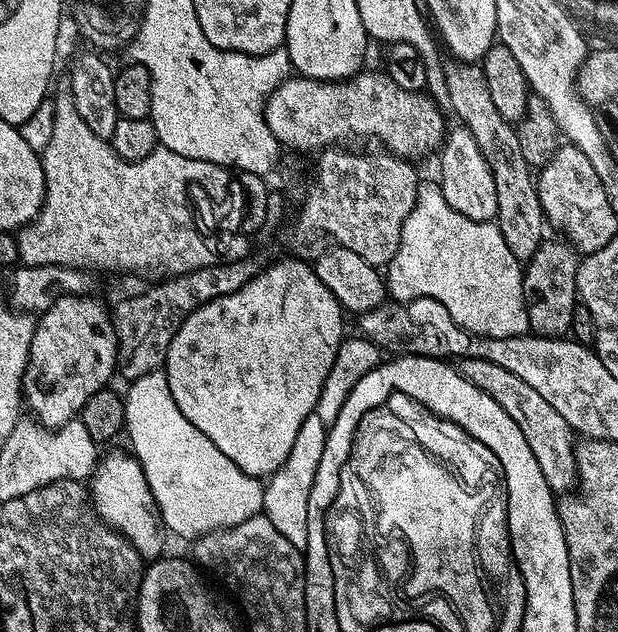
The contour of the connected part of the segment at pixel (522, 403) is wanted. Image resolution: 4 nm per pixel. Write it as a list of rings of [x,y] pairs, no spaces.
[[[462,358],[459,375],[471,381],[471,385],[475,385],[483,395],[496,403],[497,410],[502,411],[515,427],[523,429],[523,437],[527,437],[527,445],[531,445],[531,453],[535,453],[535,461],[539,461],[539,469],[543,469],[543,478],[547,480],[549,488],[555,493],[572,492],[577,485],[575,432],[562,414],[541,394],[531,389],[526,381],[492,361]]]

